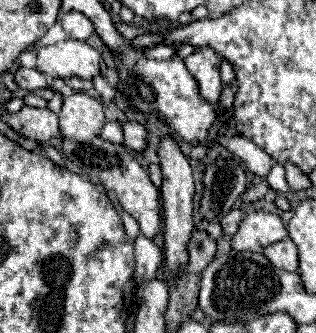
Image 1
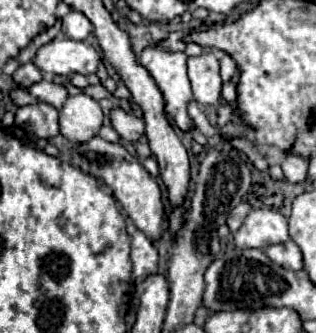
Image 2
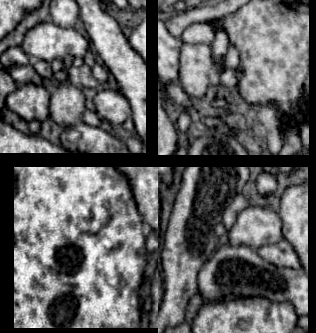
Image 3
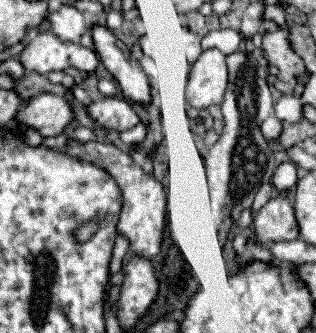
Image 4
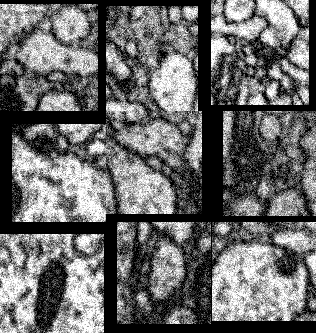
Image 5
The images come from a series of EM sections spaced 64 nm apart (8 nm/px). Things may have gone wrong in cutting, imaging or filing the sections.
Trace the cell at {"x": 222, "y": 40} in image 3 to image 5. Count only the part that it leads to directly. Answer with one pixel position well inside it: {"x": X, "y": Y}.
{"x": 241, "y": 6}

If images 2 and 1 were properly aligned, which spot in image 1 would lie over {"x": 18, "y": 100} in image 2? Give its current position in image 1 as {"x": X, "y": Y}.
{"x": 18, "y": 100}

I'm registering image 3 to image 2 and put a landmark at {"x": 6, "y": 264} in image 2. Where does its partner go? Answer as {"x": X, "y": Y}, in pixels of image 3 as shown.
{"x": 19, "y": 258}

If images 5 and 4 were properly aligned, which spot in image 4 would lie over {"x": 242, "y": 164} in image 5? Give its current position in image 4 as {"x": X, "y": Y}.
{"x": 246, "y": 168}

